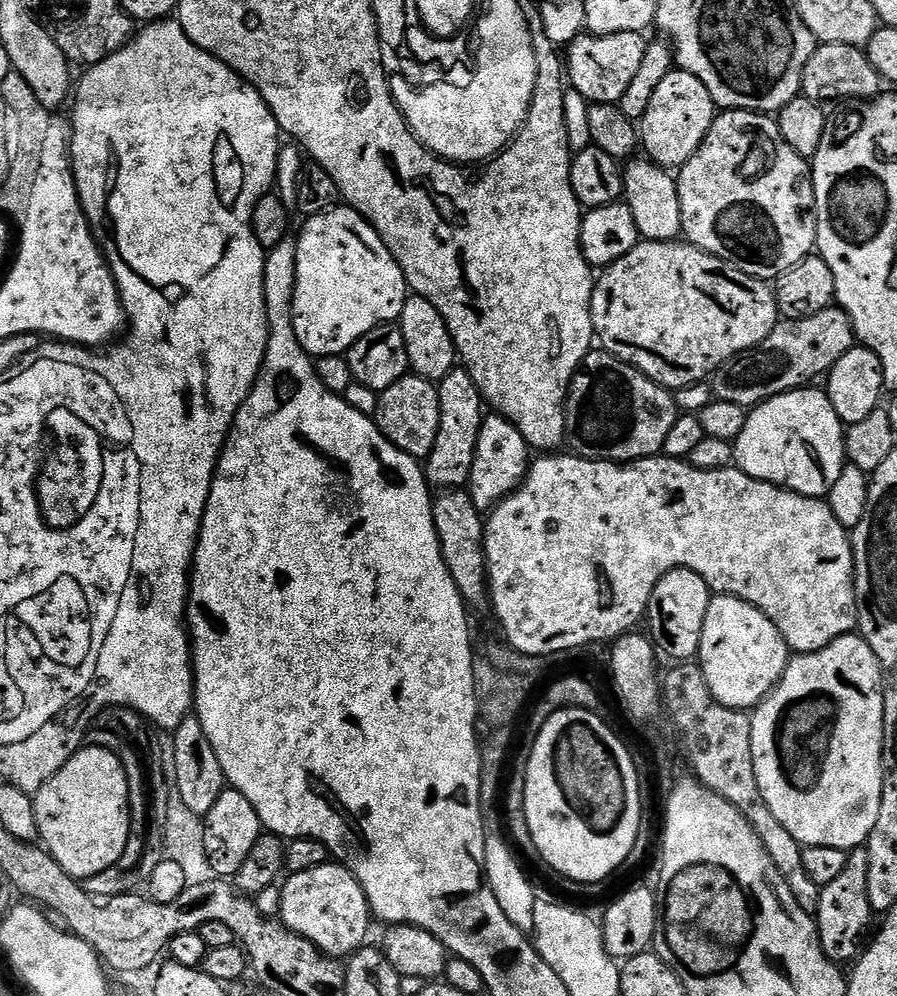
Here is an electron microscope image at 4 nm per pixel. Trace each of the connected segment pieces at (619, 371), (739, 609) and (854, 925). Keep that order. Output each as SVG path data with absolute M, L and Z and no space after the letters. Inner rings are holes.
M604 358L592 380L592 393L584 404L584 417L580 420L580 440L584 445L578 448L579 455L589 460L613 462L635 462L655 458L665 451L677 419L676 398L669 389L655 384L649 376L642 374L624 360Z
M713 595L702 628L698 667L710 686L710 694L722 706L741 710L761 707L790 667L788 656L788 644L766 614L737 596Z
M853 851L848 857L848 868L842 872L841 877L830 882L830 886L823 888L818 896L818 907L815 909L814 915L816 925L820 928L822 950L837 966L844 966L847 960L852 962L857 959L862 948L860 939L863 938L864 931L871 926L872 919L874 919L868 897L867 867L867 851Z

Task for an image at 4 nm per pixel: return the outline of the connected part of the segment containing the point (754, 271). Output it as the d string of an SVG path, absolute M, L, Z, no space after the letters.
M721 111L715 122L712 123L712 128L702 147L687 160L683 168L679 169L678 183L680 185L680 205L682 206L683 239L687 243L693 244L695 248L714 254L725 260L727 264L734 265L738 270L742 270L742 274L750 274L756 280L776 282L791 268L798 267L807 256L813 255L816 247L816 195L812 185L812 170L809 161L805 157L799 156L790 146L790 142L786 142L786 138L782 138L779 123L771 115L762 112Z

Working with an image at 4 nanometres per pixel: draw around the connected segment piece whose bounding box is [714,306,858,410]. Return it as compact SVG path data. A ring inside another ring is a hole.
M839 306L801 320L782 322L759 348L739 357L738 362L731 365L733 368L728 380L715 385L715 395L751 410L778 394L811 385L819 376L821 379L836 365L838 358L842 358L842 354L853 348L857 340L852 319Z

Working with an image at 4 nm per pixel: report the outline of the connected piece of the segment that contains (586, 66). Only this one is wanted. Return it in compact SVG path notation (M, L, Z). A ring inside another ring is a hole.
M616 33L605 36L581 34L566 52L566 80L571 91L579 94L588 104L619 104L620 99L630 90L638 70L648 53L649 41L641 33Z

